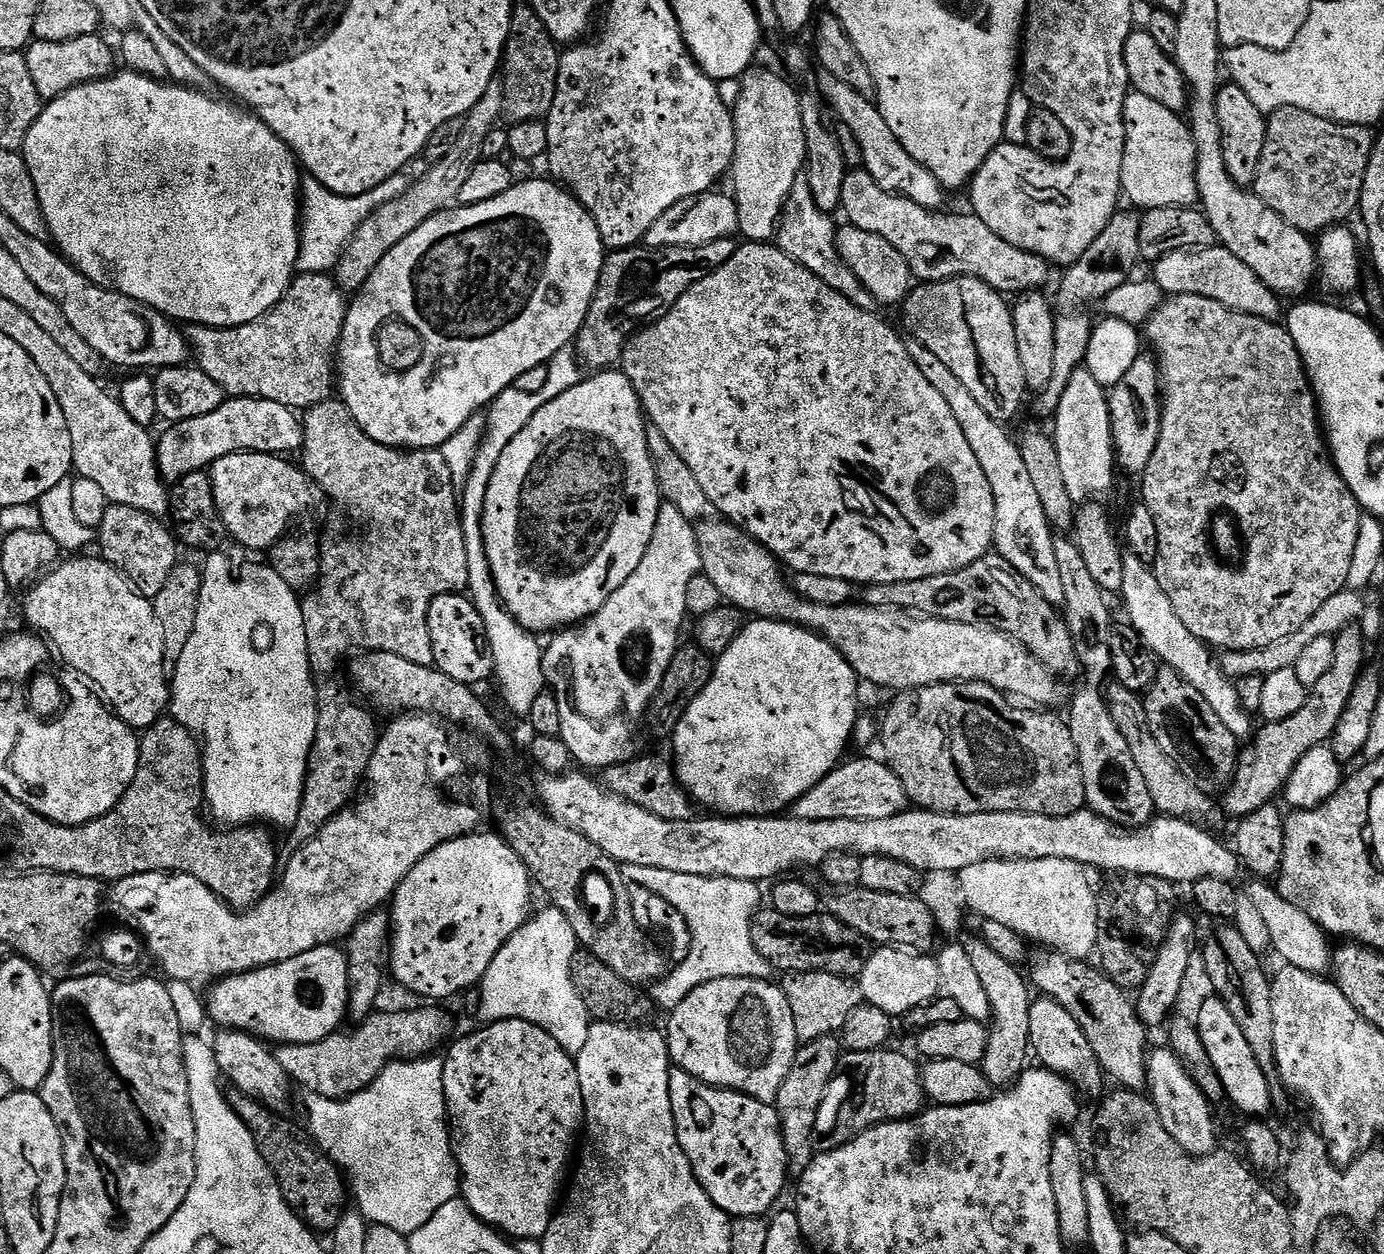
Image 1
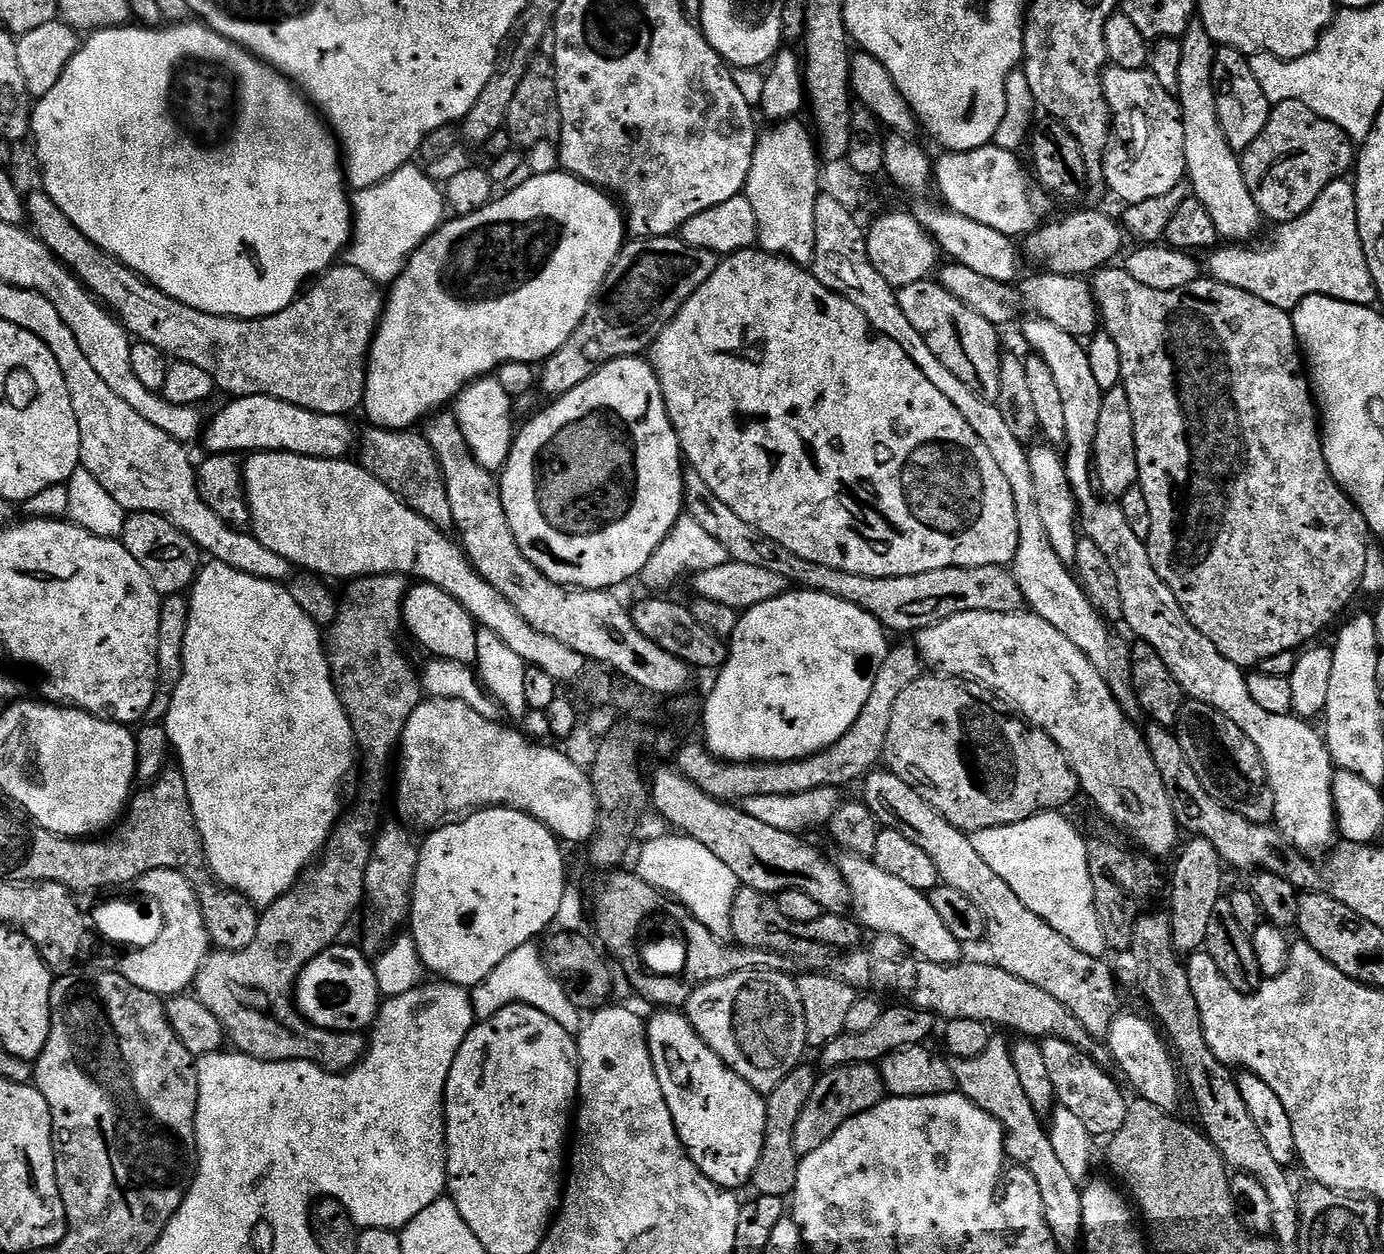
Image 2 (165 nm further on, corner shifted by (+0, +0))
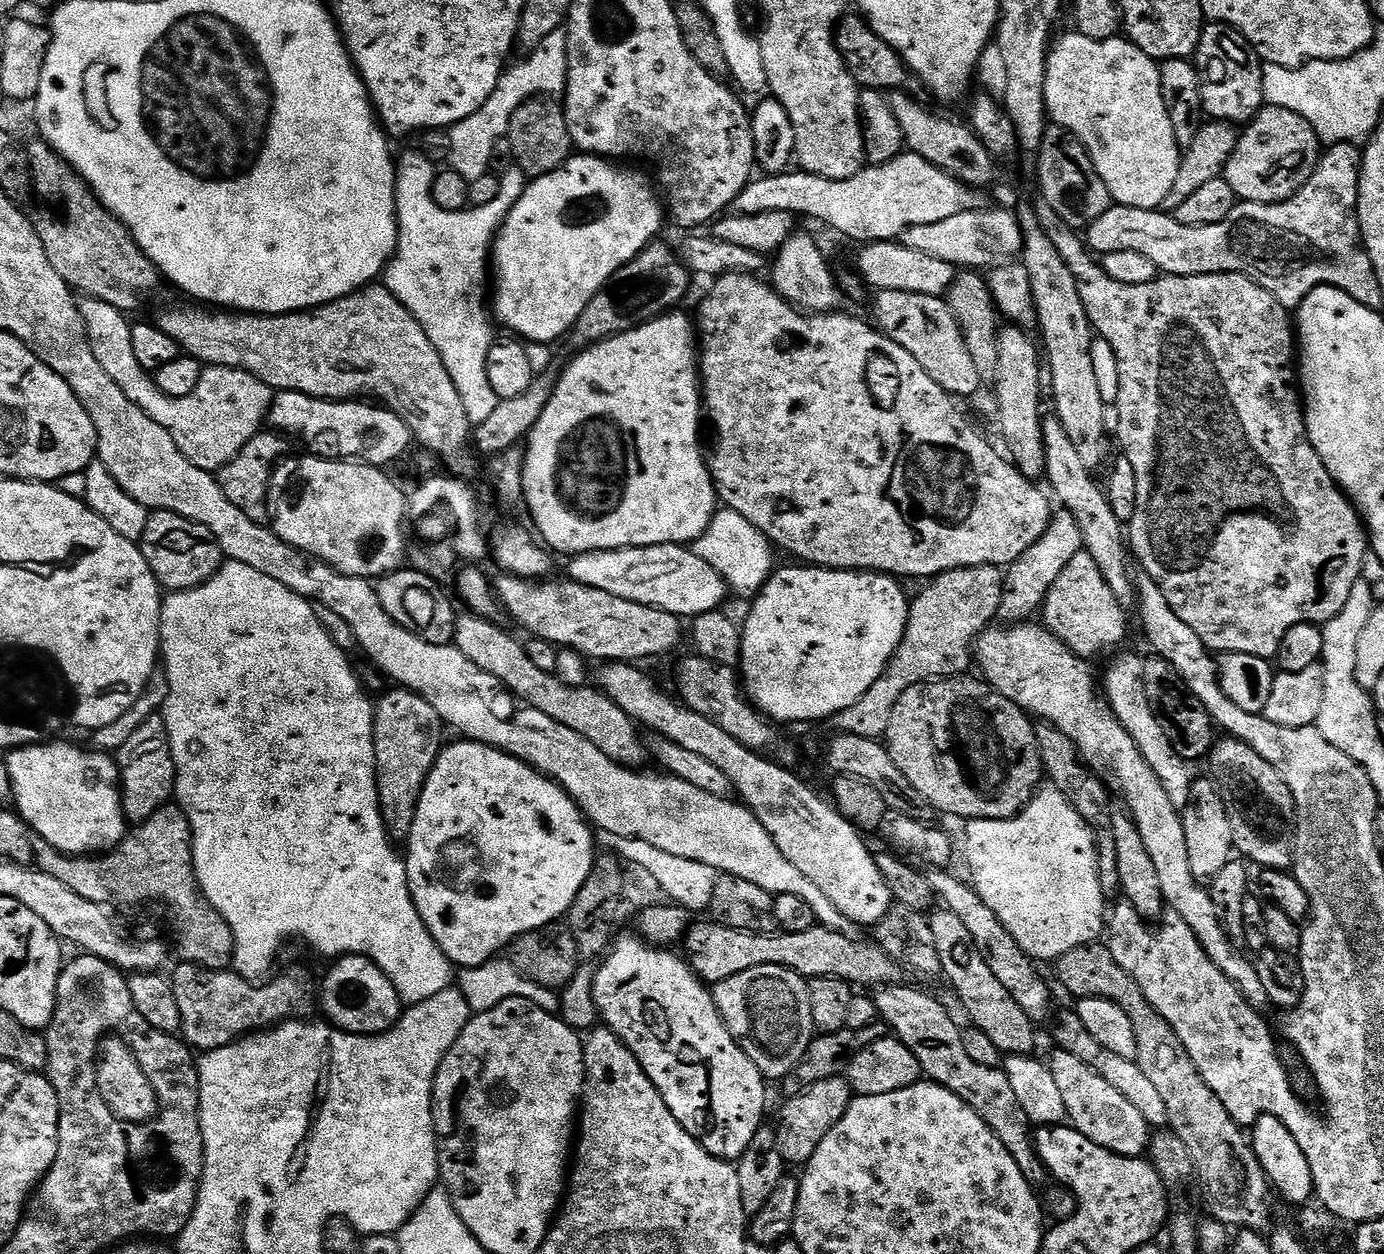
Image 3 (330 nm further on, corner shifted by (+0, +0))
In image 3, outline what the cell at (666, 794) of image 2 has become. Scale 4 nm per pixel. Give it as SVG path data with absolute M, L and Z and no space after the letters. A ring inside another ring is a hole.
M471 614L457 615L454 647L466 654L474 666L486 670L486 674L494 674L494 678L505 684L518 700L534 706L534 710L542 710L542 714L554 718L554 722L562 722L562 726L574 730L574 734L582 734L582 738L594 742L594 746L598 746L606 758L627 764L633 769L641 767L644 756L646 760L646 744L640 741L636 721L627 716L599 687L566 686L553 673L538 670L538 666L530 662L527 647L523 643L519 644L491 619Z

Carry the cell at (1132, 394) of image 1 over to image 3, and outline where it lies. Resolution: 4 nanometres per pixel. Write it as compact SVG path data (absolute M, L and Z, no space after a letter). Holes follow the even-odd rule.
M1057 511L1048 524L1046 534L1042 534L1042 538L1038 538L1038 542L1034 542L1034 546L1030 546L1026 554L1007 565L999 619L1008 626L1031 621L1035 617L1032 615L1035 612L1037 615L1043 609L1046 594L1050 594L1050 586L1058 582L1058 574L1066 570L1068 563L1074 559L1074 554L1082 551L1084 543L1078 522L1068 512Z

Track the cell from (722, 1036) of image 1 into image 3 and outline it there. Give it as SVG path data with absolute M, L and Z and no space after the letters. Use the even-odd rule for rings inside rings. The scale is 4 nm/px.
M754 966L754 970L742 970L742 974L726 978L722 983L715 985L711 993L716 999L724 1025L730 1030L740 1049L750 1058L750 1062L754 1062L754 1066L758 1066L758 1070L769 1081L783 1081L784 1076L798 1066L802 1054L806 1054L814 1038L808 980L794 970L782 966Z

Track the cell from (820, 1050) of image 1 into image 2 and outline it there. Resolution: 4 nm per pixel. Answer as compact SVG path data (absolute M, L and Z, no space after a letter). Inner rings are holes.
M801 1066L790 1070L790 1074L786 1074L786 1078L782 1078L782 1082L778 1082L778 1086L774 1086L774 1090L767 1093L766 1099L766 1130L764 1131L764 1145L762 1146L762 1154L758 1158L758 1166L754 1166L754 1174L752 1175L751 1187L756 1187L755 1191L761 1196L782 1196L791 1197L794 1190L794 1182L796 1181L796 1166L798 1157L794 1150L794 1126L798 1124L798 1114L802 1114L802 1106L806 1106L806 1102L810 1098L810 1094L814 1090L818 1079L818 1072L815 1067L807 1068Z

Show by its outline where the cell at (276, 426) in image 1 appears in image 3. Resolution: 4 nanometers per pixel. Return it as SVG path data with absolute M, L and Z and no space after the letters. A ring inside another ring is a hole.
M276 392L272 397L272 408L268 412L267 423L275 431L285 437L300 436L300 440L305 444L307 451L314 456L322 456L326 460L351 460L360 461L373 466L389 466L408 447L413 447L412 431L394 414L387 406L377 406L372 402L361 402L355 400L323 400L314 398L306 394L297 392Z

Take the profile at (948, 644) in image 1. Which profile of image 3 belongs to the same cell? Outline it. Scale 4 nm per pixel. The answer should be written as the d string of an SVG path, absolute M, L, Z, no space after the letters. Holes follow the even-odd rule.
M1036 622L1011 626L989 626L980 633L974 649L974 660L984 673L983 679L1010 702L1031 714L1037 721L1052 725L1066 734L1077 747L1080 758L1099 776L1109 789L1120 791L1123 807L1142 834L1142 843L1158 870L1158 883L1162 885L1165 905L1194 930L1194 938L1206 950L1210 962L1234 982L1234 986L1253 1006L1269 1003L1266 989L1258 976L1258 970L1239 952L1237 945L1228 937L1217 916L1216 904L1211 891L1194 878L1190 870L1190 857L1186 851L1186 835L1181 813L1170 802L1158 774L1150 770L1150 762L1142 758L1134 738L1126 734L1122 722L1102 699L1098 680L1092 677L1087 659L1075 656L1053 632Z

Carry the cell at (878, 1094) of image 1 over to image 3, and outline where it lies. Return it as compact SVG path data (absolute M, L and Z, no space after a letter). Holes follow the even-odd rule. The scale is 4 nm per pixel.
M843 1075L822 1078L814 1086L803 1088L797 1096L789 1096L780 1108L780 1121L774 1124L776 1130L776 1148L782 1154L785 1165L803 1166L814 1154L818 1142L842 1122L850 1102L854 1098L852 1087Z

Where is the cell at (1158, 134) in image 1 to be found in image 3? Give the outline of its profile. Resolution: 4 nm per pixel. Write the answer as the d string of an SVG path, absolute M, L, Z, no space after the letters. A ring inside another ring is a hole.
M1069 30L1064 37L1057 39L1051 45L1048 53L1048 65L1046 66L1046 106L1048 107L1049 121L1055 127L1070 130L1086 146L1090 158L1094 162L1094 170L1106 182L1110 190L1113 201L1117 204L1134 206L1135 208L1154 208L1159 209L1164 203L1166 194L1170 194L1170 186L1174 186L1174 178L1178 178L1180 173L1180 158L1182 155L1182 144L1176 141L1176 128L1172 125L1172 116L1170 106L1162 94L1162 82L1160 81L1160 64L1152 60L1145 52L1133 44L1131 40L1123 35L1114 38L1099 40L1098 38L1086 38L1082 33L1075 30Z

